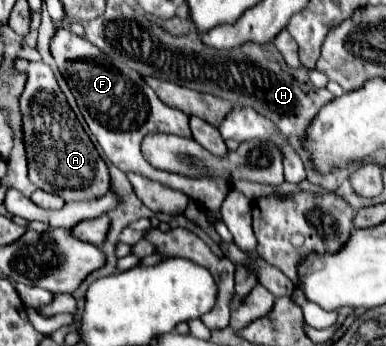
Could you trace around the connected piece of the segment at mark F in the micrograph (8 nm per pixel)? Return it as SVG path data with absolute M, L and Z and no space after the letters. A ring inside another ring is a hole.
M58 28L50 40L50 52L56 60L56 66L64 80L68 82L78 108L98 140L100 148L104 150L106 158L120 168L122 172L136 172L140 176L146 176L154 182L160 182L168 188L180 190L186 196L194 198L198 204L204 204L206 210L218 212L220 204L226 198L226 192L230 186L224 180L214 178L186 178L180 174L170 174L152 168L140 150L140 144L146 134L176 134L176 136L192 136L188 128L188 116L176 108L170 108L158 100L154 90L146 86L142 76L138 72L124 72L118 70L112 60L94 44L90 44L86 38L80 38L72 34L66 28Z

